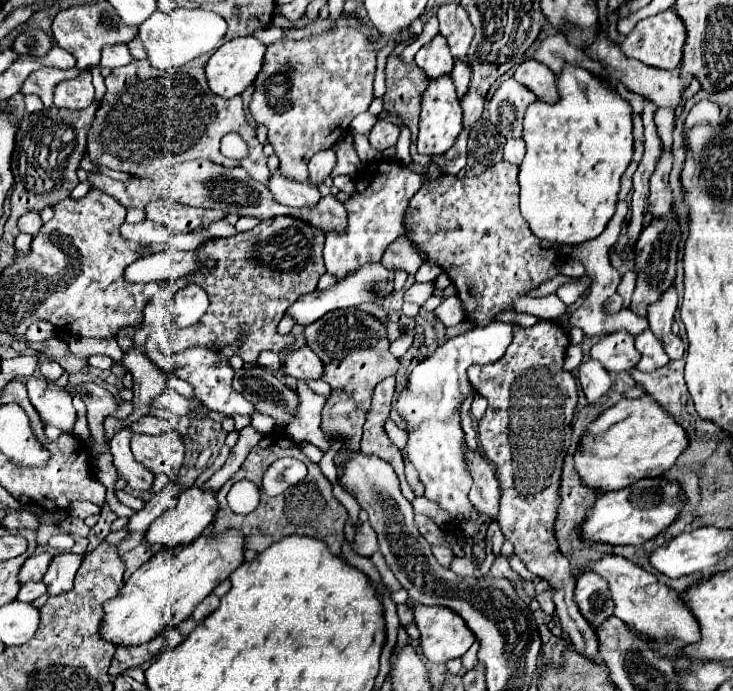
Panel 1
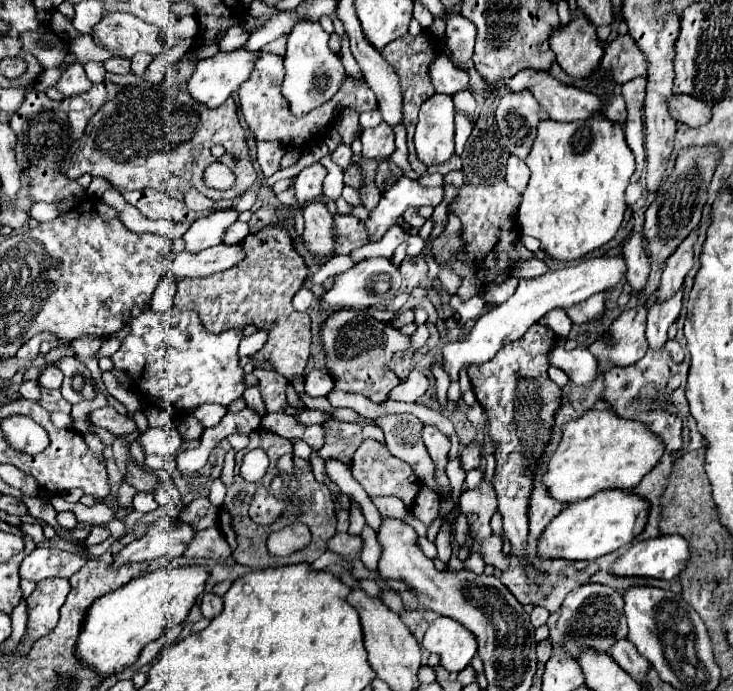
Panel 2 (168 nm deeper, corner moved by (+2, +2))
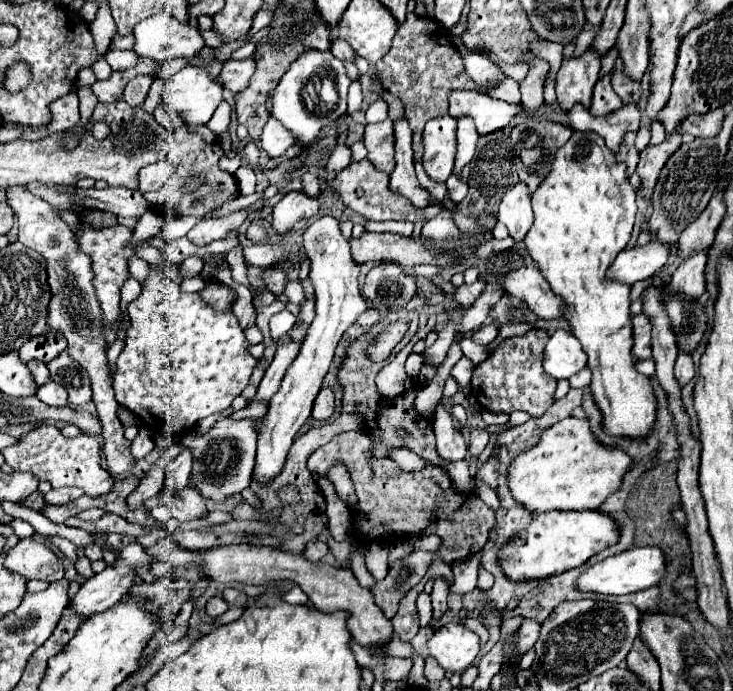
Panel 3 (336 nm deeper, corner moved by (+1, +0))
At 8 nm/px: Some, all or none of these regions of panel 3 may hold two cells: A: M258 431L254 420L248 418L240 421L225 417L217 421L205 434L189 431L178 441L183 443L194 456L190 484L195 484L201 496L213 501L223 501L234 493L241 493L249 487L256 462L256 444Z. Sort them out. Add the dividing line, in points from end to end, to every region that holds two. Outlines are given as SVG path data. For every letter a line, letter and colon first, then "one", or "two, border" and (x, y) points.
A: one

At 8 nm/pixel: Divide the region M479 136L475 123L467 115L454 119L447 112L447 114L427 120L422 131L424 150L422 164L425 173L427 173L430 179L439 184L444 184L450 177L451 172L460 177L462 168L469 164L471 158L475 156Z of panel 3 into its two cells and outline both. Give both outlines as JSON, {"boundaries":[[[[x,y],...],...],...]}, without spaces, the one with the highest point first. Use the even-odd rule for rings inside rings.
{"boundaries":[[[[447,114],[431,118],[422,131],[422,164],[430,179],[444,184],[454,172],[457,121]]],[[[463,115],[462,118],[457,118],[457,152],[454,163],[454,173],[461,176],[462,168],[471,162],[474,158],[477,142],[479,140],[479,133],[475,128],[475,123],[472,118]]]]}

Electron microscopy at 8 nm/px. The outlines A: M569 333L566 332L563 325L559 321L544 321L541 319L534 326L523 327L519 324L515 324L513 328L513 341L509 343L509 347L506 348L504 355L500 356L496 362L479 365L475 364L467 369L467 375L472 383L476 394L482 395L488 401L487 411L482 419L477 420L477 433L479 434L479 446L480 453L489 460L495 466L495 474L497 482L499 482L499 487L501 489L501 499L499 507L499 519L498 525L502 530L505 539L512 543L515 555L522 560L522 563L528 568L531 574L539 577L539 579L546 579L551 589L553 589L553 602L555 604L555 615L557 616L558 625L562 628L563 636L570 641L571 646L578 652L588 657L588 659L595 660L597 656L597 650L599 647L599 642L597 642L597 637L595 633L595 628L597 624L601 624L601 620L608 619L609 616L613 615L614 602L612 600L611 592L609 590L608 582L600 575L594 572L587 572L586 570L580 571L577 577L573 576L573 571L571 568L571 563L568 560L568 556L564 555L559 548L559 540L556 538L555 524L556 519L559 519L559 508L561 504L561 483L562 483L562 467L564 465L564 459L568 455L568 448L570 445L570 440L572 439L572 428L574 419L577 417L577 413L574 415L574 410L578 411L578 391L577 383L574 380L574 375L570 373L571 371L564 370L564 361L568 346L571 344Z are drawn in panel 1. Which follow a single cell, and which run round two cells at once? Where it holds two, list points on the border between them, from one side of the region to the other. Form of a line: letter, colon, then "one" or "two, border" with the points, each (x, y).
A: two, border (575, 577), (573, 591), (575, 603), (593, 629)

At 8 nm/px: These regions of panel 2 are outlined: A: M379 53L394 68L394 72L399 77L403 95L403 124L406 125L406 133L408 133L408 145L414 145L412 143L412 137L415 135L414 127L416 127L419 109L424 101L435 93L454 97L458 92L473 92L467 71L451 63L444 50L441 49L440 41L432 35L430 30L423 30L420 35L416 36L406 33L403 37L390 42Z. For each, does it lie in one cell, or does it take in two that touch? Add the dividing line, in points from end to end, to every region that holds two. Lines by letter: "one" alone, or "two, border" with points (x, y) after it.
A: two, border (440, 48), (429, 69), (429, 76), (435, 92)

